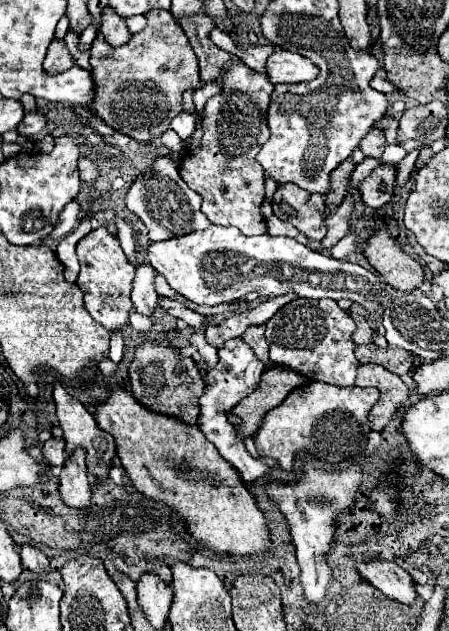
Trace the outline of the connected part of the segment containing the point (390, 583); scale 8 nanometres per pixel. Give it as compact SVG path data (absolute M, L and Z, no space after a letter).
M361 562L357 566L361 576L373 584L377 590L381 590L385 596L401 602L401 604L415 604L417 590L415 580L409 572L399 568L395 562Z

